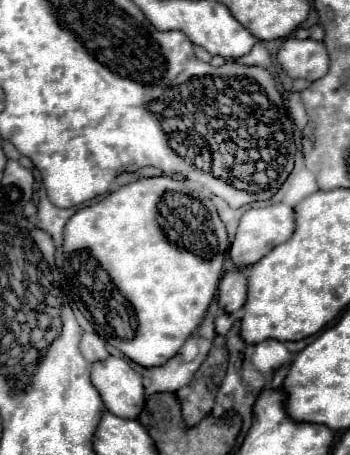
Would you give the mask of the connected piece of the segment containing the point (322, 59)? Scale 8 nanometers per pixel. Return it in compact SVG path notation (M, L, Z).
M286 39L278 51L278 61L292 79L306 81L324 77L330 65L324 43L318 43L314 39Z

